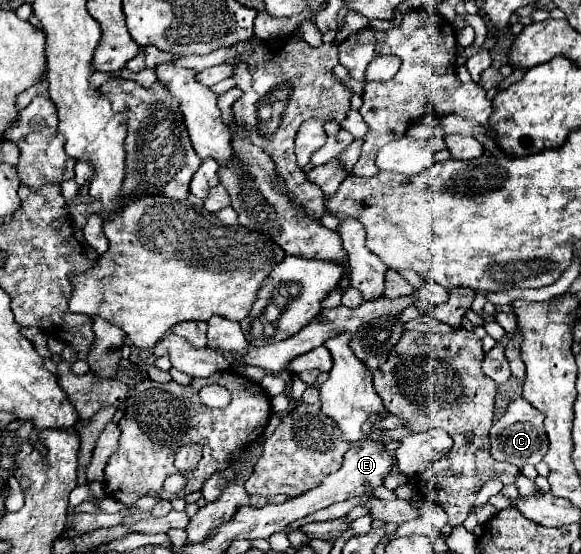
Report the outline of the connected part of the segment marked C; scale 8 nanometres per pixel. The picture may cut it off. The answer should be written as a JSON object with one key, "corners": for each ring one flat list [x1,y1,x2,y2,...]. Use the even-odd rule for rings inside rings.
{"corners":[[518,398,514,400,506,414,494,422,492,430,490,430,490,454,496,456,500,462,510,462,518,468,526,466,526,464,532,464,536,466,538,462,542,462,546,450,548,450,548,438,546,438,546,430,544,430,544,414,540,410,536,410,534,406,530,406,524,398]]}

